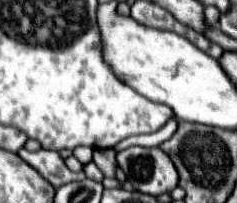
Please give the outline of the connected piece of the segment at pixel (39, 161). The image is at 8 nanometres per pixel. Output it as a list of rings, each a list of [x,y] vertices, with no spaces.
[[[21,149],[19,157],[23,157],[23,161],[27,161],[33,169],[37,169],[39,175],[43,179],[47,179],[53,187],[61,187],[65,183],[81,179],[77,173],[67,169],[65,159],[57,151],[49,151],[49,149],[27,151],[27,149]]]

